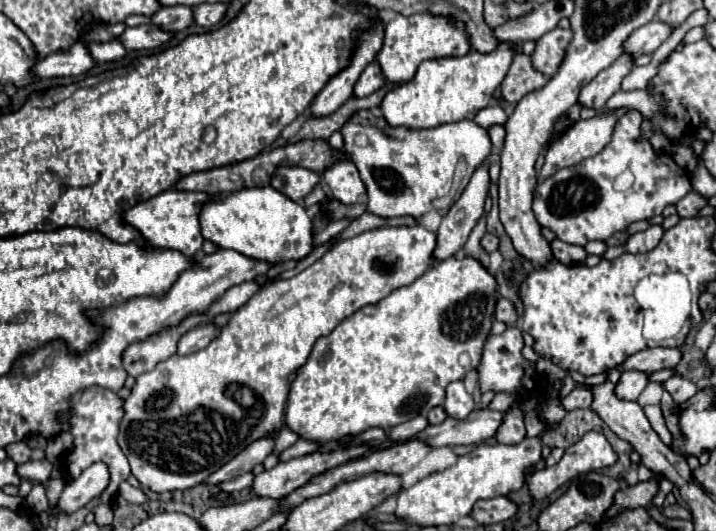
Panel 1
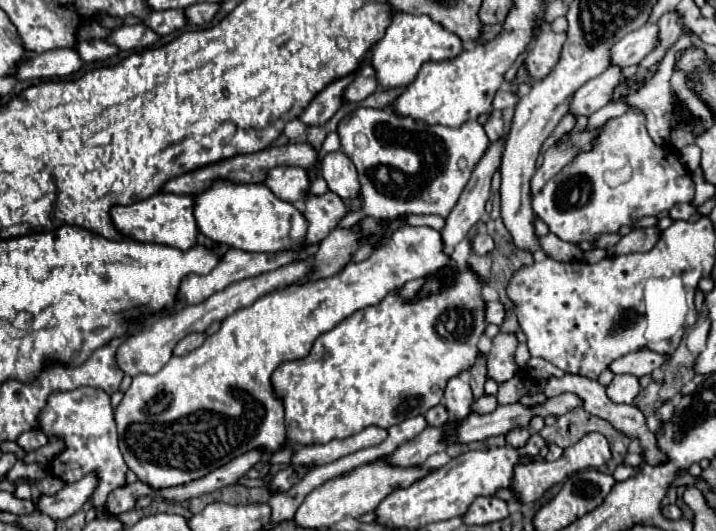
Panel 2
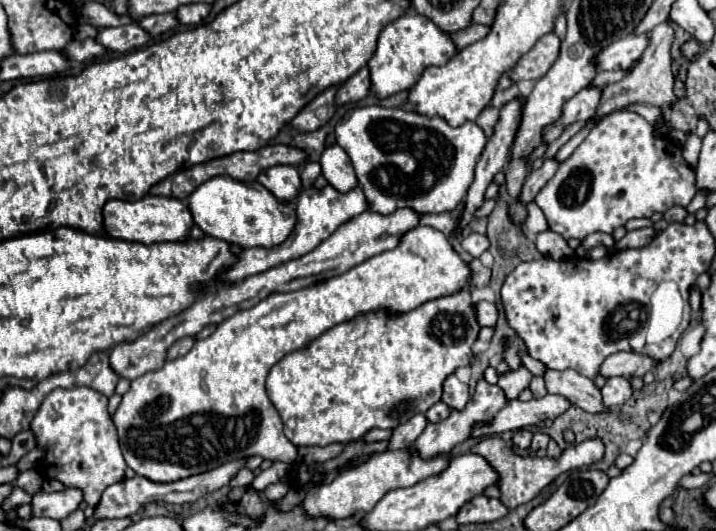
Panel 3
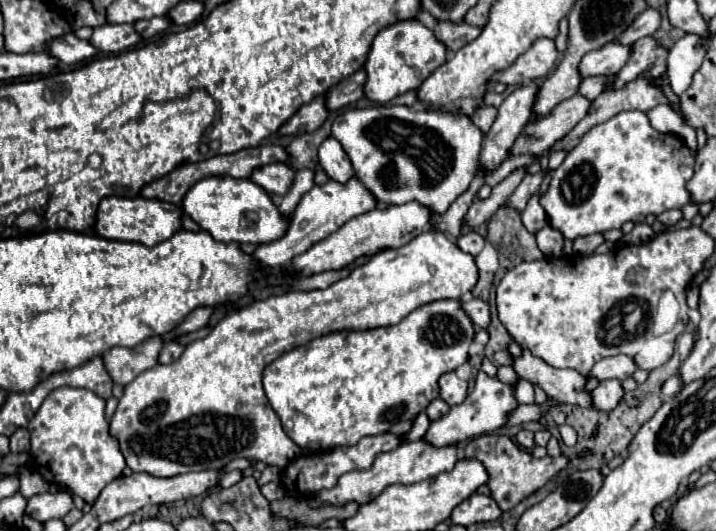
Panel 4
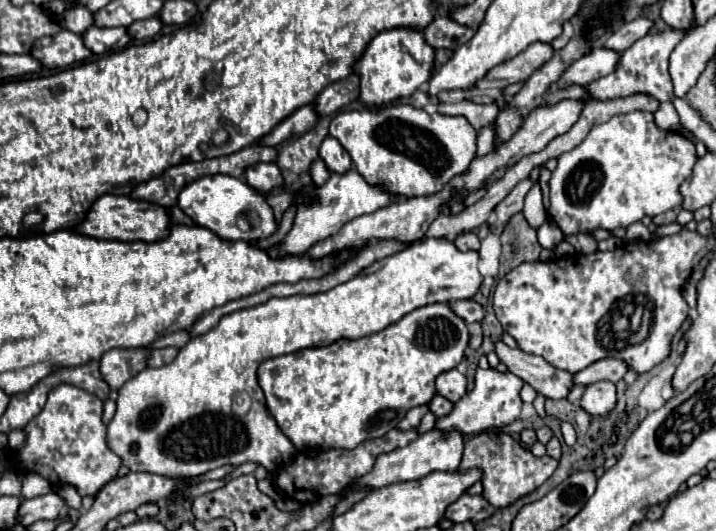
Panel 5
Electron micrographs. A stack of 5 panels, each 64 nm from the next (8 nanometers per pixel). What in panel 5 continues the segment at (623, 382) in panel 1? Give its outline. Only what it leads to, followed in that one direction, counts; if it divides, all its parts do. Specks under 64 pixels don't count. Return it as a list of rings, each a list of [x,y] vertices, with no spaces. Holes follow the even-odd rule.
[[[596,382],[590,384],[582,396],[582,406],[590,414],[606,416],[616,406],[616,384],[614,382]]]

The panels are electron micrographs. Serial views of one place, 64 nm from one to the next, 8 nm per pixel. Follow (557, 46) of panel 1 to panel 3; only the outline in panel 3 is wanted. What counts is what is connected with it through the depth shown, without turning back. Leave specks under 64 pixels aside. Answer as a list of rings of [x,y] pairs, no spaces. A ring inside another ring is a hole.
[[[550,32],[544,34],[528,54],[520,58],[520,62],[512,68],[512,80],[540,80],[556,62],[556,54],[560,54],[562,40]]]

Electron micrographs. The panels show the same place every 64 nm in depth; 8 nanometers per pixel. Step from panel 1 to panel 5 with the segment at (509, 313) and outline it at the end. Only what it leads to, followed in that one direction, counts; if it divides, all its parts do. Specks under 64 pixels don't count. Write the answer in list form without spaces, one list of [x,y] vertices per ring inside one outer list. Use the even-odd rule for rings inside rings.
[[[456,300],[452,304],[452,310],[456,310],[456,314],[460,314],[460,318],[464,318],[468,324],[472,322],[482,322],[484,320],[484,306],[478,304],[476,300]]]

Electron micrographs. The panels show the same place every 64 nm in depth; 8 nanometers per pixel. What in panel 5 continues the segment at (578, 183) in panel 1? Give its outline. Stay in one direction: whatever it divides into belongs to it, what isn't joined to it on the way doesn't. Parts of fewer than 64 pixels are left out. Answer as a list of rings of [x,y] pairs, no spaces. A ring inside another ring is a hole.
[[[630,112],[610,118],[604,124],[594,126],[584,142],[574,150],[558,158],[558,166],[550,178],[550,218],[558,224],[564,236],[580,232],[594,232],[598,228],[616,230],[640,222],[644,216],[656,216],[666,210],[682,206],[680,184],[690,178],[696,164],[694,142],[678,132],[664,132],[656,128],[650,112]]]

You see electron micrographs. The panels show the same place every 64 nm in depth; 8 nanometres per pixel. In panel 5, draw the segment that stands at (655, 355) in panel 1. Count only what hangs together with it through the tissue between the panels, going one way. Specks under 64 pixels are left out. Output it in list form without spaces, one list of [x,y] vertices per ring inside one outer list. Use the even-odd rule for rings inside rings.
[[[604,358],[604,360],[594,362],[586,370],[578,372],[574,384],[594,384],[594,382],[600,382],[600,380],[618,382],[618,380],[624,378],[624,374],[628,370],[630,370],[630,366],[624,360],[620,360],[620,358]]]

